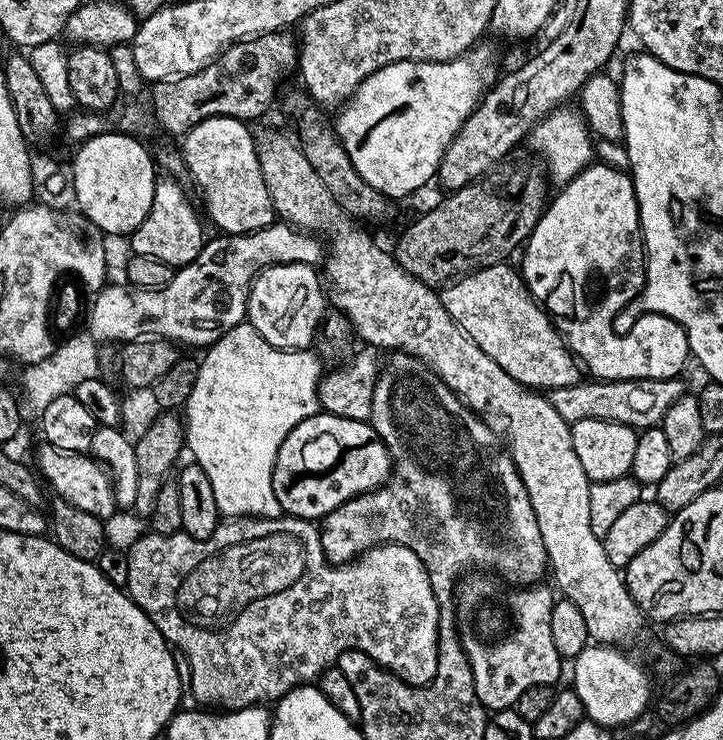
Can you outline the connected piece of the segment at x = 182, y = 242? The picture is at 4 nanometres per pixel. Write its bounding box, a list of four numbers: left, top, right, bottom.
[131,174,206,270]

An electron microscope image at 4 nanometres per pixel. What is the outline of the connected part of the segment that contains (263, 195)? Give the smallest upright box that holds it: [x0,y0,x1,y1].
[182,116,277,233]

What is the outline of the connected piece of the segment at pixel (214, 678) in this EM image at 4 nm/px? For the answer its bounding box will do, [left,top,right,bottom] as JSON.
[160,514,440,710]

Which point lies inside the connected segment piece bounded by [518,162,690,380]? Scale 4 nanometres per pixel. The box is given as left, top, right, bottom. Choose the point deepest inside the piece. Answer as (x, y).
(593, 224)

